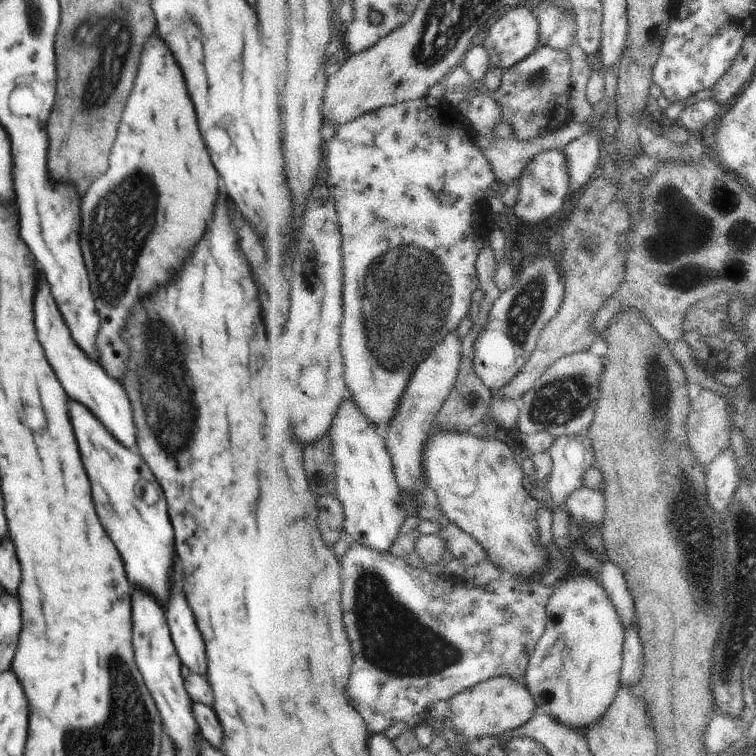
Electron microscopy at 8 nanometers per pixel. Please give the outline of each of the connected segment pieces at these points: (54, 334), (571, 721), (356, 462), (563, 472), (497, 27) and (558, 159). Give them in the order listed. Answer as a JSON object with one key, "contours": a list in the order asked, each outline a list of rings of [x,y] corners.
{"contours":[[[[44,278],[40,280],[40,290],[36,292],[34,310],[36,310],[36,330],[38,330],[40,344],[44,346],[46,358],[48,358],[50,366],[54,368],[66,394],[72,400],[88,406],[88,410],[92,410],[92,414],[96,414],[104,422],[104,426],[108,426],[108,430],[118,438],[120,444],[124,444],[126,448],[136,446],[136,434],[134,434],[136,428],[134,428],[132,410],[130,410],[130,402],[126,398],[126,392],[122,390],[122,386],[116,380],[108,378],[104,374],[104,370],[92,358],[88,358],[88,354],[84,354],[84,350],[72,340],[70,330],[64,324],[64,318],[56,306],[54,298],[48,292]]],[[[575,572],[572,573],[572,576],[572,578],[568,577],[566,578],[567,580],[562,582],[561,586],[557,588],[556,594],[551,598],[547,633],[544,634],[543,640],[539,642],[539,646],[533,654],[531,666],[528,669],[525,679],[531,688],[532,694],[535,694],[539,708],[542,709],[542,712],[551,714],[554,718],[557,718],[560,723],[565,724],[574,730],[584,731],[588,734],[588,730],[592,728],[593,725],[596,725],[603,720],[619,697],[620,689],[623,686],[623,668],[625,663],[625,646],[627,644],[628,630],[623,623],[623,618],[620,616],[619,610],[608,596],[606,587],[595,574]]],[[[354,396],[344,400],[339,413],[329,430],[329,437],[333,446],[333,458],[336,459],[337,490],[336,494],[345,506],[345,527],[352,542],[359,542],[364,546],[390,553],[392,546],[402,536],[400,528],[404,526],[407,514],[399,475],[395,471],[395,461],[387,445],[387,439],[381,428],[363,411]]],[[[590,428],[580,434],[558,437],[551,448],[551,455],[555,462],[554,474],[547,482],[552,496],[551,507],[555,509],[560,506],[564,510],[564,506],[568,503],[573,492],[576,492],[576,489],[584,484],[584,474],[592,468],[592,465],[596,465],[597,450],[593,445]]],[[[530,3],[513,7],[500,19],[495,20],[490,29],[484,44],[490,51],[493,67],[499,67],[504,72],[532,56],[542,45],[541,20]]],[[[554,149],[540,153],[526,168],[521,178],[521,197],[515,214],[526,226],[546,224],[558,210],[572,200],[571,174],[566,149]]]]}

